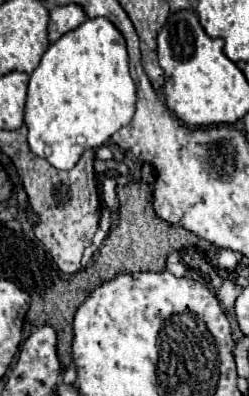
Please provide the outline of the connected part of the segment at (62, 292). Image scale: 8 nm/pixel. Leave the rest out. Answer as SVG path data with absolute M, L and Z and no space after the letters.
M132 181L119 184L117 187L117 195L119 195L119 203L121 203L121 207L119 207L119 225L117 225L117 229L113 229L107 235L103 247L99 249L99 257L93 261L93 265L81 269L79 273L71 275L69 279L61 279L59 283L49 287L45 293L31 295L31 307L29 307L25 319L35 327L41 327L45 323L55 327L57 337L59 337L57 353L59 353L63 369L67 369L69 363L71 363L73 315L75 315L77 307L89 297L89 291L97 289L101 283L105 283L105 281L109 281L109 279L113 279L115 275L121 275L121 273L163 271L169 251L183 251L183 249L195 247L197 251L205 253L205 257L209 261L217 259L219 249L213 243L203 241L197 235L193 239L193 233L185 231L183 227L169 225L163 219L159 219L157 213L153 211L151 194L152 189L145 182Z

